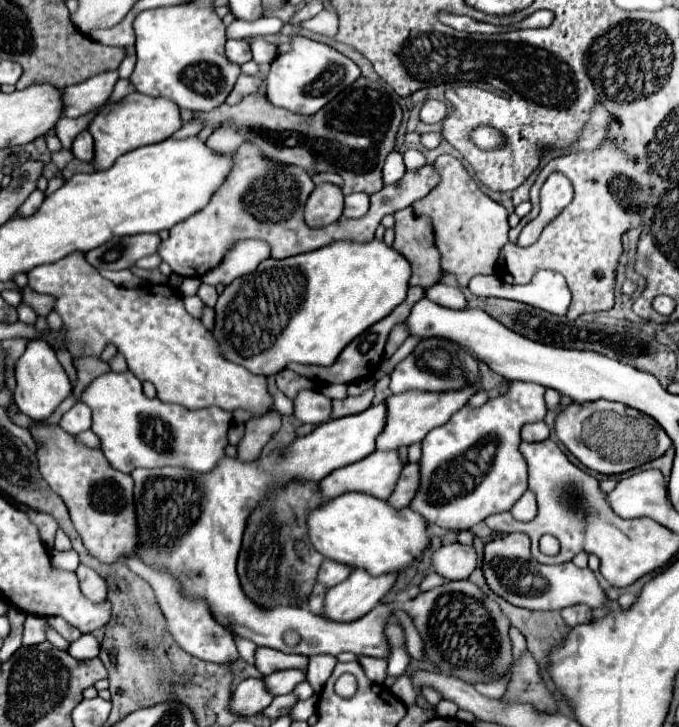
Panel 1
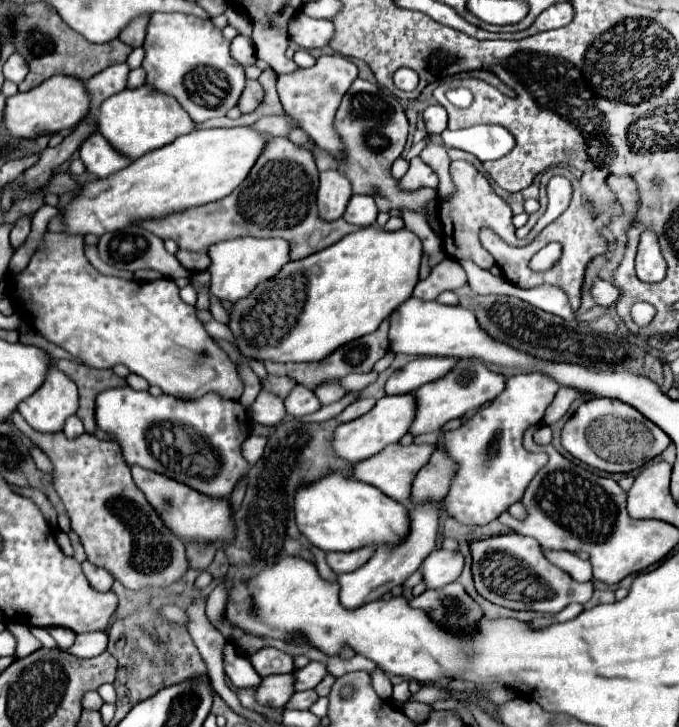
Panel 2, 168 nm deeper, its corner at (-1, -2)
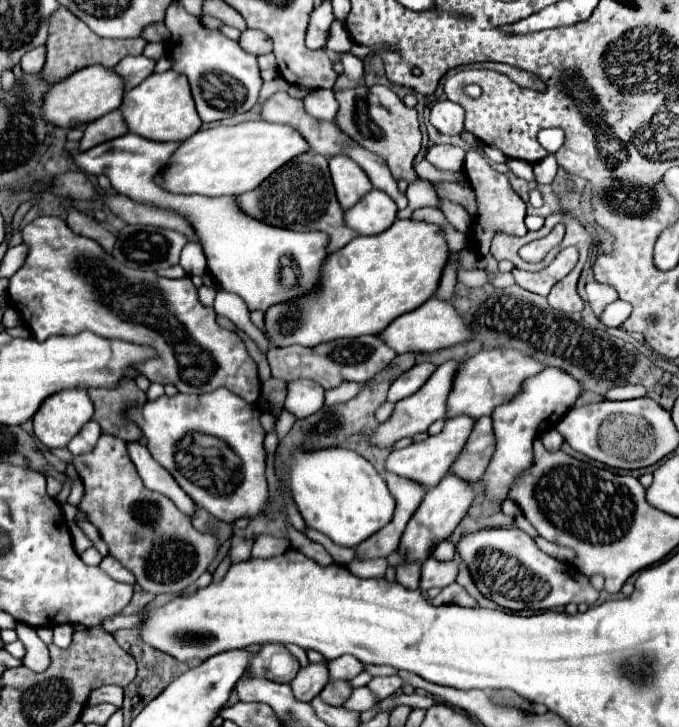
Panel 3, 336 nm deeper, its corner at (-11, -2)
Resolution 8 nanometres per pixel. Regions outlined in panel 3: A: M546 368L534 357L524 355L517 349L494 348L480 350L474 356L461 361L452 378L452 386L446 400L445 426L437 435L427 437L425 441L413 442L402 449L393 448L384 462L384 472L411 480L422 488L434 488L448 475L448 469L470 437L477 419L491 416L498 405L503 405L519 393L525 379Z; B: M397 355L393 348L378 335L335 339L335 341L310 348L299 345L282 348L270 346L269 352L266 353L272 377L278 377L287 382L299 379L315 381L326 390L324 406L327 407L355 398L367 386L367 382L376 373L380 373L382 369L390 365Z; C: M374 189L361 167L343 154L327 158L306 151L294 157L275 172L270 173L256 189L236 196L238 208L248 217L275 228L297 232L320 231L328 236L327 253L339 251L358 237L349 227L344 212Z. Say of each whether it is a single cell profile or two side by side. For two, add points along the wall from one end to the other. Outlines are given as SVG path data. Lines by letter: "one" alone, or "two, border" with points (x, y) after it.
A: two, border (445, 419), (458, 415), (467, 415), (475, 420)
B: two, border (366, 382), (345, 380), (337, 386), (326, 390)
C: two, border (328, 158), (327, 166), (336, 200), (344, 211)

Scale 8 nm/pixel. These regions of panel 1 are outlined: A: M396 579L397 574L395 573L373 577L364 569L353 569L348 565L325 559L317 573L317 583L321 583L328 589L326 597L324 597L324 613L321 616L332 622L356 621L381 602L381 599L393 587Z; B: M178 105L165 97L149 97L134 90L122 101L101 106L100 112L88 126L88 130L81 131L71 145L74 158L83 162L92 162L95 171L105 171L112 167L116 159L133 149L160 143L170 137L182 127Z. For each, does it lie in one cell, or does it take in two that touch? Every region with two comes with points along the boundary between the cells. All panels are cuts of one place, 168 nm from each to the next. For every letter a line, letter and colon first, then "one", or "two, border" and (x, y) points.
A: two, border (353, 569), (344, 580), (328, 589)
B: two, border (87, 131), (92, 136), (93, 141), (92, 161)

